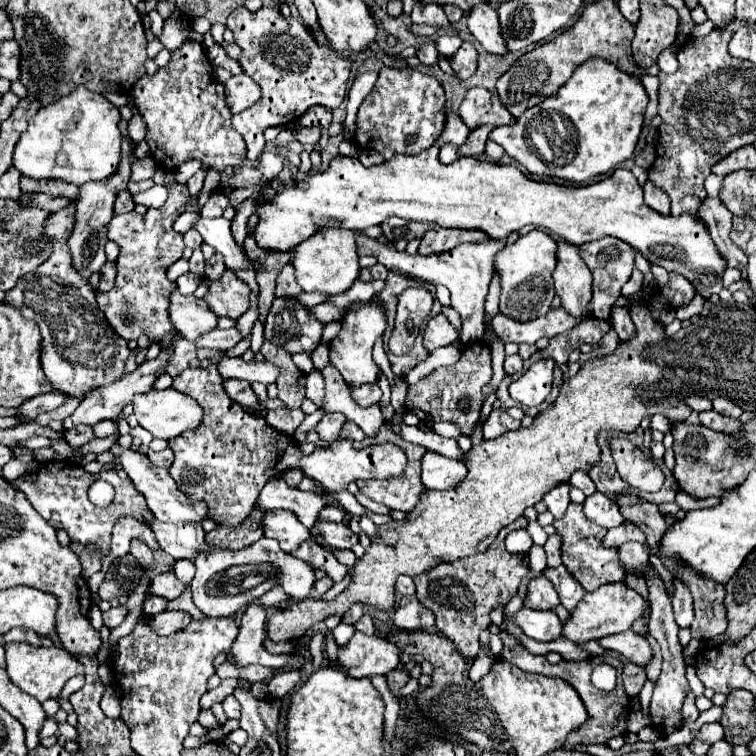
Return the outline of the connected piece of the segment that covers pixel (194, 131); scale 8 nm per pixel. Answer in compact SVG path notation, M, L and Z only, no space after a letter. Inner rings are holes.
M189 40L179 50L173 50L171 62L167 64L167 68L161 68L153 76L143 76L143 80L139 80L139 84L135 84L135 88L129 92L137 100L137 110L147 124L145 140L149 144L151 158L157 168L161 168L165 172L175 172L187 160L201 160L203 172L215 168L221 174L227 166L243 164L245 152L247 152L245 140L239 132L235 132L235 128L232 126L232 114L227 106L225 86L211 78L211 74L213 74L211 70L213 70L213 66L211 66L201 42Z

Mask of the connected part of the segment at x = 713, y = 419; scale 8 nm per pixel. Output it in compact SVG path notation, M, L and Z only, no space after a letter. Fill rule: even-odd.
M715 410L709 412L701 412L699 414L701 424L705 424L707 428L715 430L715 432L723 432L723 434L737 434L741 430L741 420L731 420L729 416L723 416Z

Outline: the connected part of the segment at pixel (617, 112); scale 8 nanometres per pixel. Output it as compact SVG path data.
M591 58L577 66L573 76L557 94L529 108L521 118L517 118L515 124L493 128L489 140L501 144L509 156L521 162L535 176L555 176L567 182L589 182L633 156L647 104L649 96L639 76L631 76L603 58Z

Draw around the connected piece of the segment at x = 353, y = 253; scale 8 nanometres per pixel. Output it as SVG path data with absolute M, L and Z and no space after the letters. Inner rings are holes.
M343 228L319 230L315 236L297 244L293 266L297 274L297 284L305 292L321 292L325 296L347 292L353 286L353 282L359 278L359 270L361 270L353 232L343 230Z

